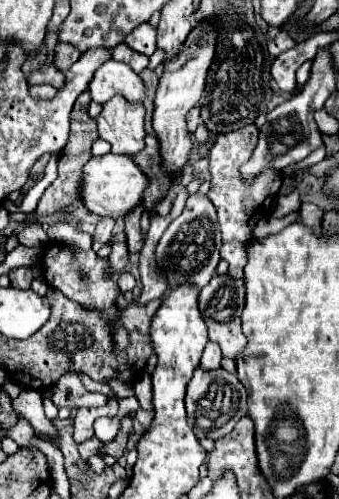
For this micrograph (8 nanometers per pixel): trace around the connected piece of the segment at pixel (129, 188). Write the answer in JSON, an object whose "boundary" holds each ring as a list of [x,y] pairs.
{"boundary":[[[104,154],[104,156],[92,156],[80,176],[80,200],[84,206],[98,214],[98,216],[112,216],[112,218],[122,218],[138,200],[144,196],[144,188],[148,184],[148,178],[142,174],[142,170],[128,158],[128,156],[118,156],[118,154]]]}

